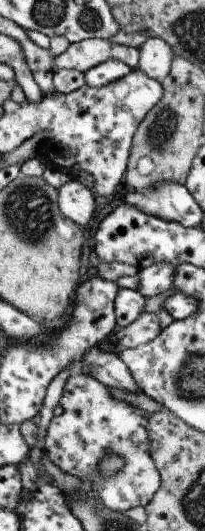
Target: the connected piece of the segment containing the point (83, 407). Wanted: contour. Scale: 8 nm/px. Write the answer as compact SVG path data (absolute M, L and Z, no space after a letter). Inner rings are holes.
M75 372L64 386L64 392L59 402L63 408L62 414L55 414L46 434L44 456L52 461L62 472L78 477L80 481L90 481L95 488L102 504L110 510L126 512L135 506L146 506L156 494L161 483L161 476L156 468L149 449L148 418L144 411L131 405L128 401L117 399L111 390L92 375ZM116 453L125 460L124 468L110 477L104 477L99 470L99 462L108 455Z

